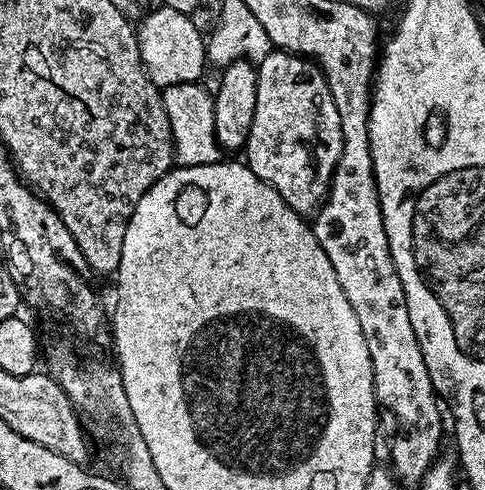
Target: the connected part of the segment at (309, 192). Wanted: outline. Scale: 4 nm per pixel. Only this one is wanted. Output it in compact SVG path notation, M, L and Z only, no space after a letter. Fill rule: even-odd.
M273 49L257 64L257 113L249 129L245 162L261 181L277 189L285 205L307 217L318 212L329 194L343 134L328 76L318 62L310 63L299 55Z

